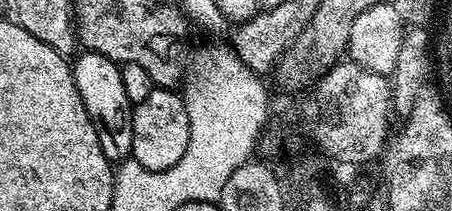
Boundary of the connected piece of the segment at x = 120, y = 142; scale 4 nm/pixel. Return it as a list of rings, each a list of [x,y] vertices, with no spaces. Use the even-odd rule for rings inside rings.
[[[84,50],[75,57],[71,67],[78,94],[81,95],[85,110],[93,122],[94,129],[97,130],[103,154],[111,162],[129,159],[134,149],[132,132],[134,100],[128,97],[128,88],[124,85],[123,74],[120,73],[121,65],[100,53]]]

